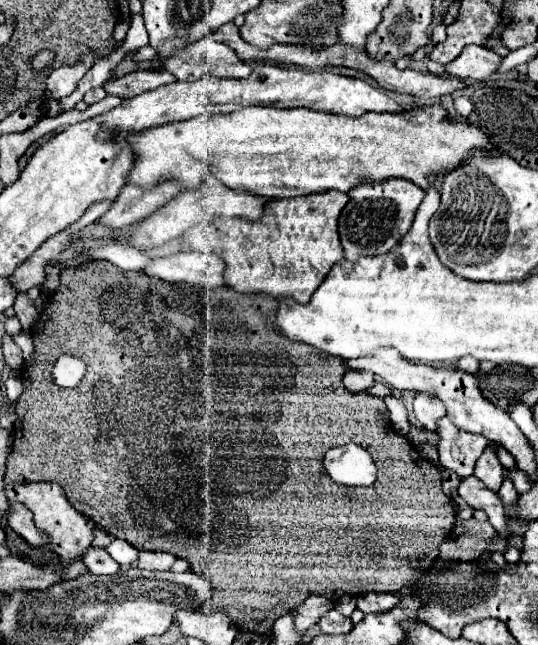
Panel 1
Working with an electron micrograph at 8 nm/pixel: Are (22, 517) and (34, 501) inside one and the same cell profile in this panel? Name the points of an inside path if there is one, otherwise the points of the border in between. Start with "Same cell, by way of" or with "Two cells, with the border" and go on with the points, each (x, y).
Two cells, with the border (9, 503), (23, 504), (23, 507), (28, 508), (28, 510), (32, 512), (36, 526), (42, 532), (48, 533), (50, 546)

